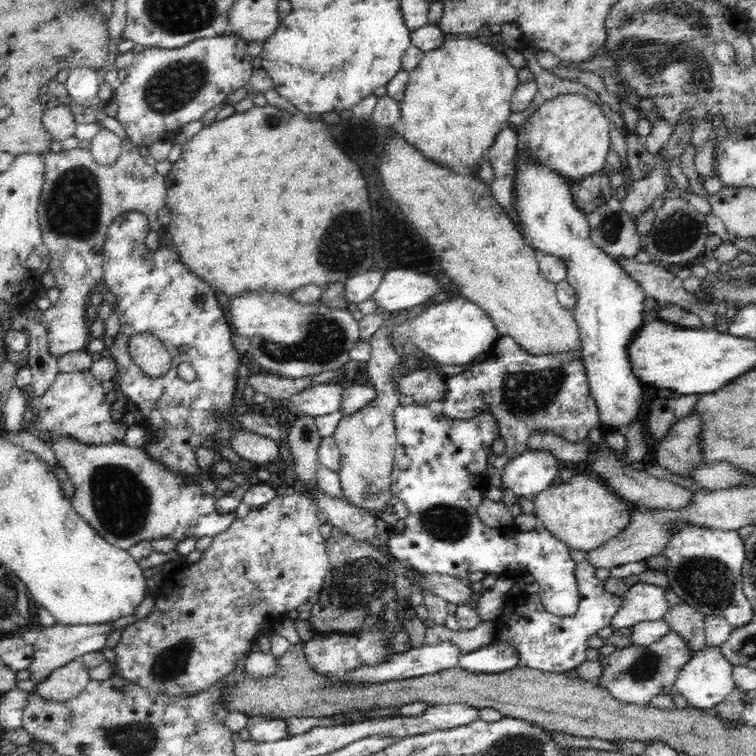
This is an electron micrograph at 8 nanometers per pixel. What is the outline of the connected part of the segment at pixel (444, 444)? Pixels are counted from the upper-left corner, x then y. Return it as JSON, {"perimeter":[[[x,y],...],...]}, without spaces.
{"perimeter":[[[404,401],[393,410],[393,421],[397,434],[391,491],[394,497],[406,503],[410,514],[397,526],[390,527],[390,554],[403,566],[423,574],[443,574],[467,580],[471,572],[494,572],[499,576],[512,574],[538,582],[541,602],[548,613],[556,614],[556,617],[573,616],[579,606],[579,586],[575,577],[576,562],[570,557],[569,547],[546,531],[541,523],[536,529],[523,532],[513,525],[492,528],[478,517],[478,506],[485,500],[488,489],[488,450],[499,437],[496,417],[486,410],[471,419],[452,420],[426,406]]]}

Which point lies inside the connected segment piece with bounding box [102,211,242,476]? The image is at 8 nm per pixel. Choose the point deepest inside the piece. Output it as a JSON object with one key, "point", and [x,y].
{"point":[155,292]}

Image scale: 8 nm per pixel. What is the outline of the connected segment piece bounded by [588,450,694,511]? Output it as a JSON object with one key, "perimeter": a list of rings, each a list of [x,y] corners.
{"perimeter":[[[598,450],[594,454],[590,454],[590,470],[594,474],[600,476],[600,482],[610,491],[617,499],[624,498],[626,502],[634,502],[638,506],[638,510],[654,510],[664,511],[665,509],[682,509],[690,504],[693,500],[694,494],[688,490],[669,482],[668,480],[660,480],[660,478],[654,478],[646,472],[638,472],[630,466],[626,466],[625,462],[622,462],[608,450]]]}

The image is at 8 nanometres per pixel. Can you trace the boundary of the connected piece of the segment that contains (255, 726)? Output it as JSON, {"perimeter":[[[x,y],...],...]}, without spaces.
{"perimeter":[[[257,714],[248,717],[246,723],[249,744],[278,743],[293,738],[292,733],[286,730],[287,722],[280,717]]]}

